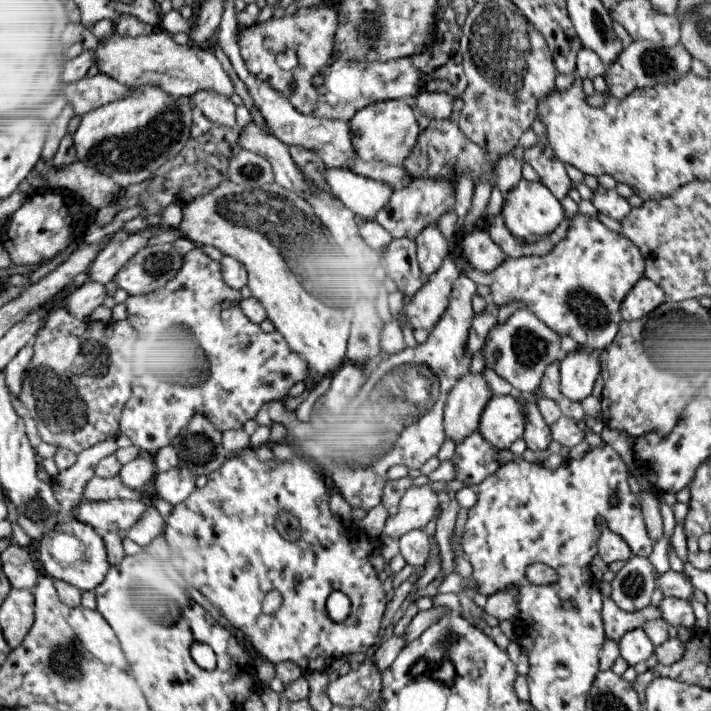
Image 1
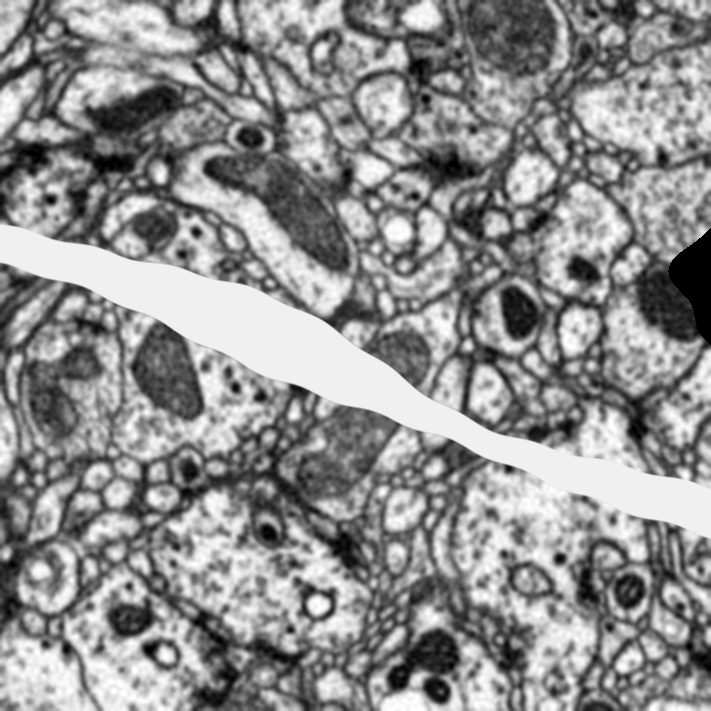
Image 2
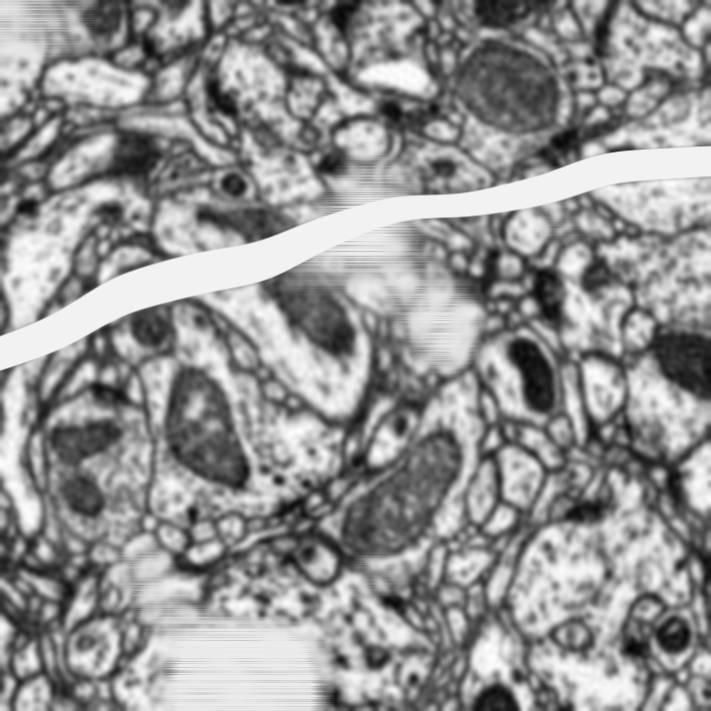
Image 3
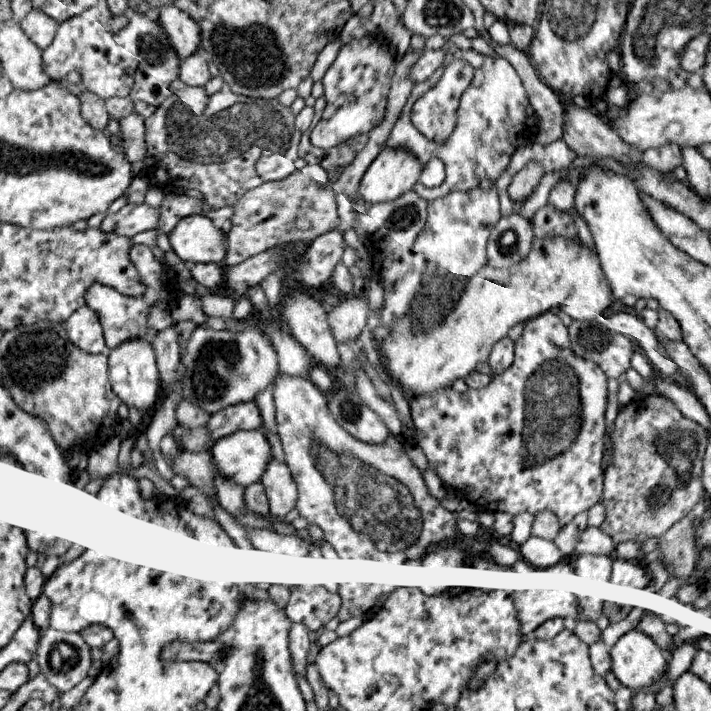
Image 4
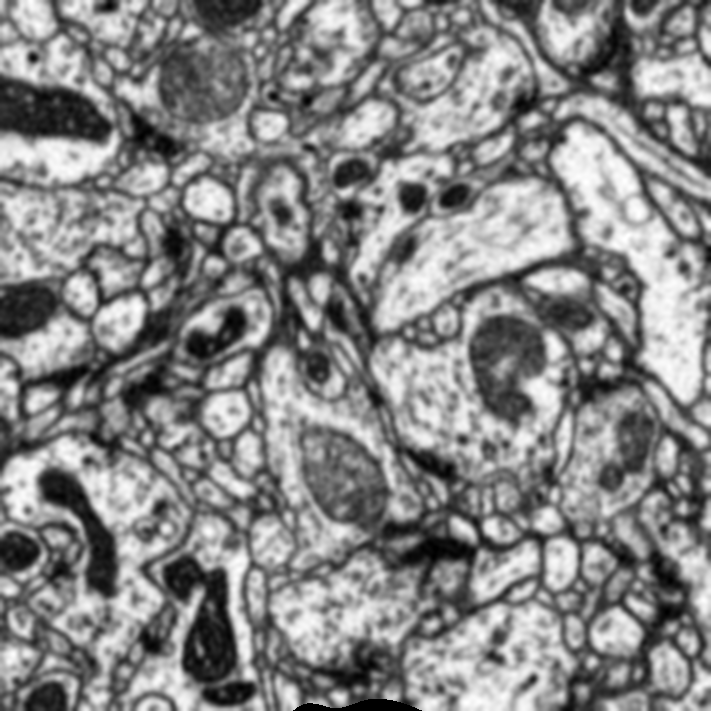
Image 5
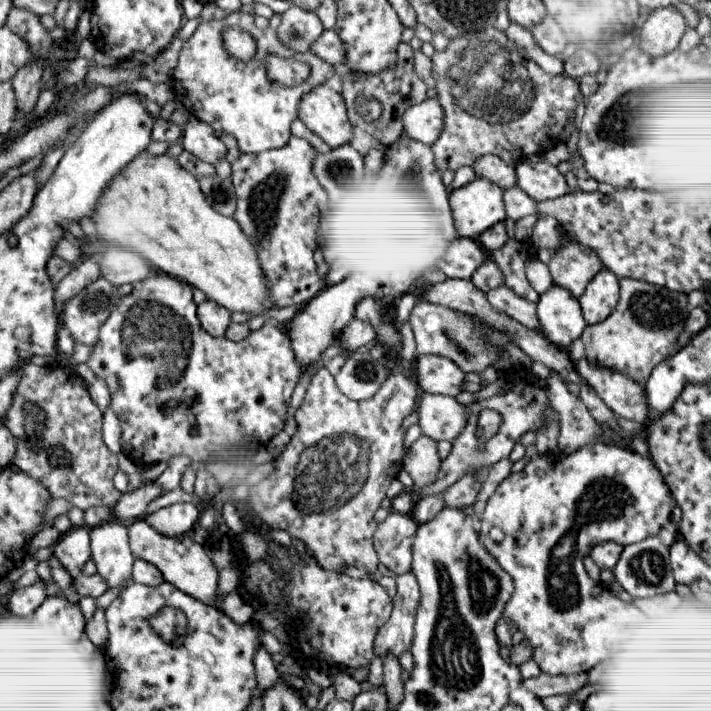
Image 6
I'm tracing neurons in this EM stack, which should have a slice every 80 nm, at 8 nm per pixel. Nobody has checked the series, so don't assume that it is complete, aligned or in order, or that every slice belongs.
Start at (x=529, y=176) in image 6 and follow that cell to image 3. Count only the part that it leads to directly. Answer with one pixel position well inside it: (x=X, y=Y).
(x=589, y=223)

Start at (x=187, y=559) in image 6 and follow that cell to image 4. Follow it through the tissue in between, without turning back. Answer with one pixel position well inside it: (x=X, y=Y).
(x=537, y=603)

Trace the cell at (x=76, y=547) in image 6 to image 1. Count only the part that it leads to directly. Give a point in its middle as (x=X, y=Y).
(x=99, y=489)

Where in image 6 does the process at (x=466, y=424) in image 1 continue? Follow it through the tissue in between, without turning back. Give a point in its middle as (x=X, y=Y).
(x=420, y=460)

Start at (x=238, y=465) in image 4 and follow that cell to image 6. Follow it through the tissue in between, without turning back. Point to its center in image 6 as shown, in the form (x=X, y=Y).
(x=442, y=418)

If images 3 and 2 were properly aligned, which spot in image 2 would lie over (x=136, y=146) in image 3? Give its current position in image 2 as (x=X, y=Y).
(x=141, y=89)

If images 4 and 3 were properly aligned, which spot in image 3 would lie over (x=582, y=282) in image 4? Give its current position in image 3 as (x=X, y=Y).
(x=164, y=214)

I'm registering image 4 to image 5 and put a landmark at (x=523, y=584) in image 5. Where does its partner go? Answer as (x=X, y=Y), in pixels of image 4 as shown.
(x=554, y=618)

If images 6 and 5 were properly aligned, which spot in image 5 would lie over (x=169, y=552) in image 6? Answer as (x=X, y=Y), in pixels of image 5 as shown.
(x=501, y=568)

